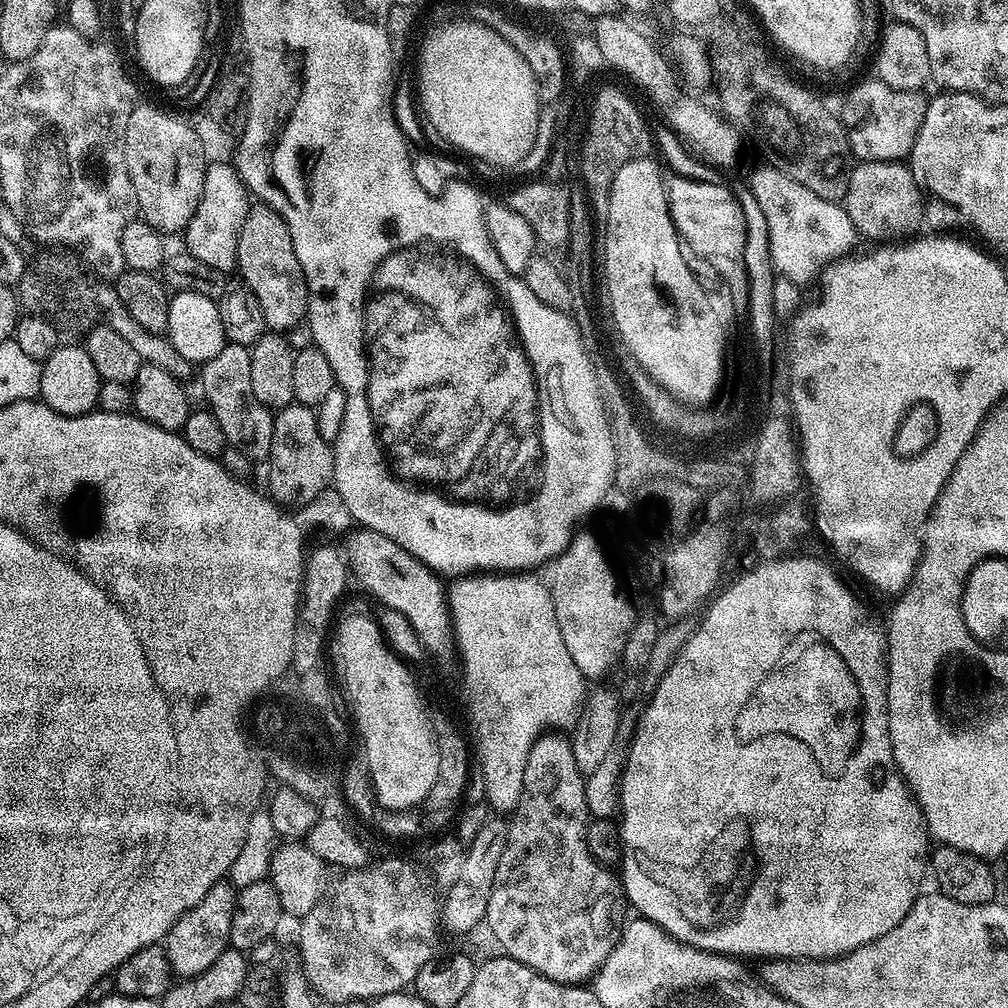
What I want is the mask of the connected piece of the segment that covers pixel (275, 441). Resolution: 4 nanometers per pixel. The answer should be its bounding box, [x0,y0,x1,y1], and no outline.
[266,402,334,506]

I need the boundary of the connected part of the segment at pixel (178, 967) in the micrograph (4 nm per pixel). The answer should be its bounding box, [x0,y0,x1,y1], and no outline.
[166,882,237,977]

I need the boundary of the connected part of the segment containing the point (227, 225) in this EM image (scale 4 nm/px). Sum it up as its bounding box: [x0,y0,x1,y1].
[182,162,250,274]

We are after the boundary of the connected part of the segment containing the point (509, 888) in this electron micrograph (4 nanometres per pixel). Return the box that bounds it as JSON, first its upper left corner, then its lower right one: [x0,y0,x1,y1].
[484,730,626,985]

